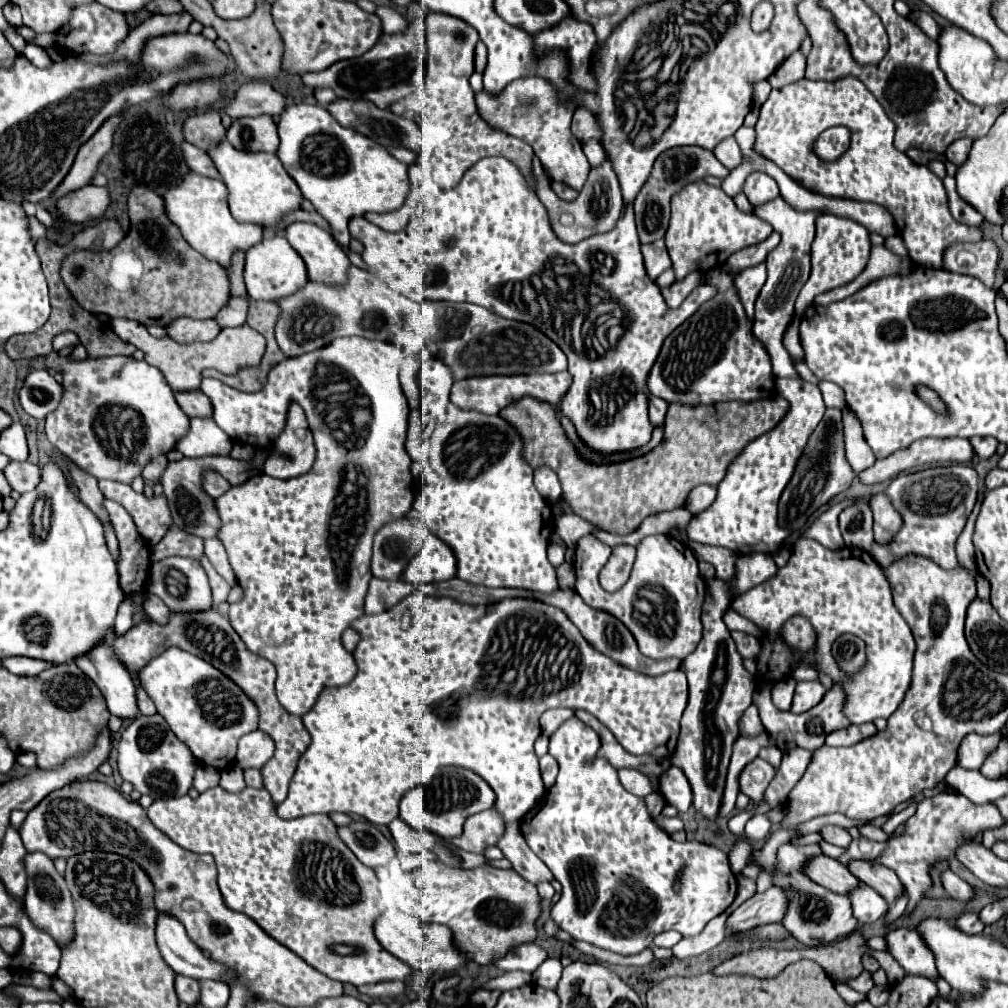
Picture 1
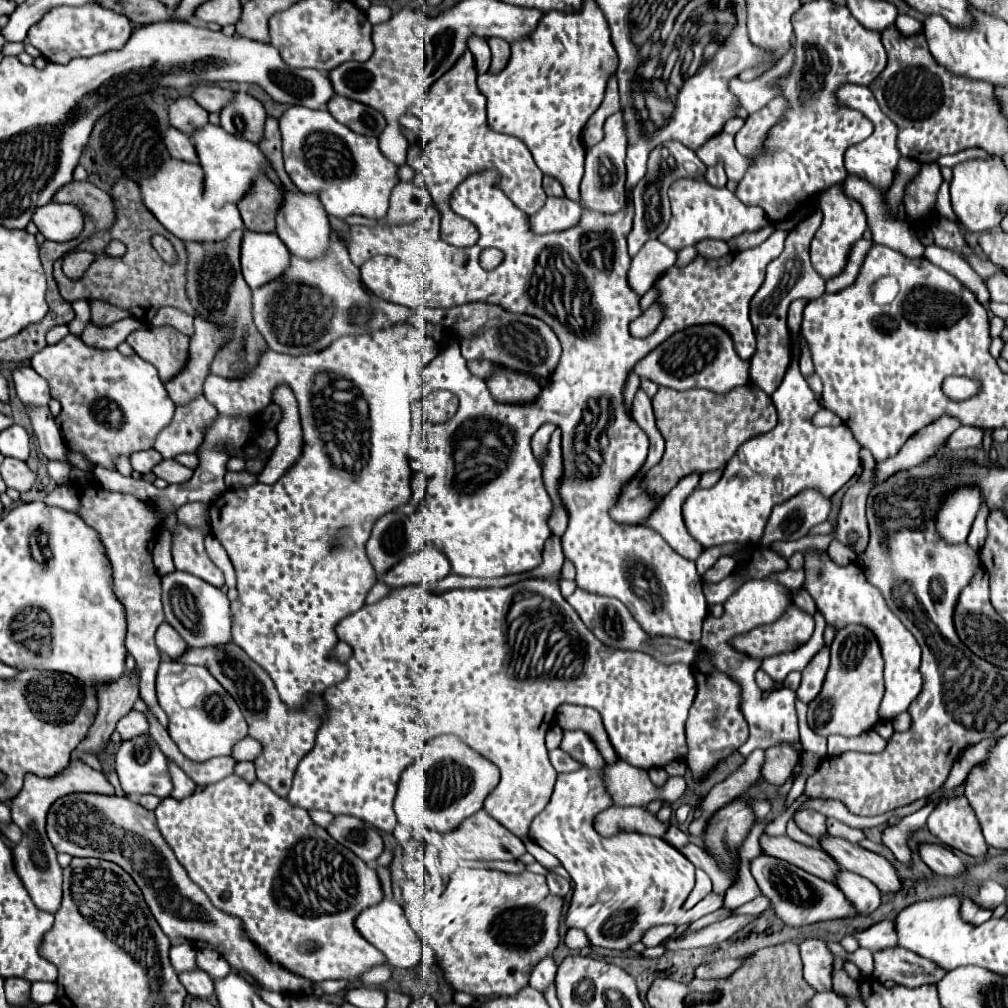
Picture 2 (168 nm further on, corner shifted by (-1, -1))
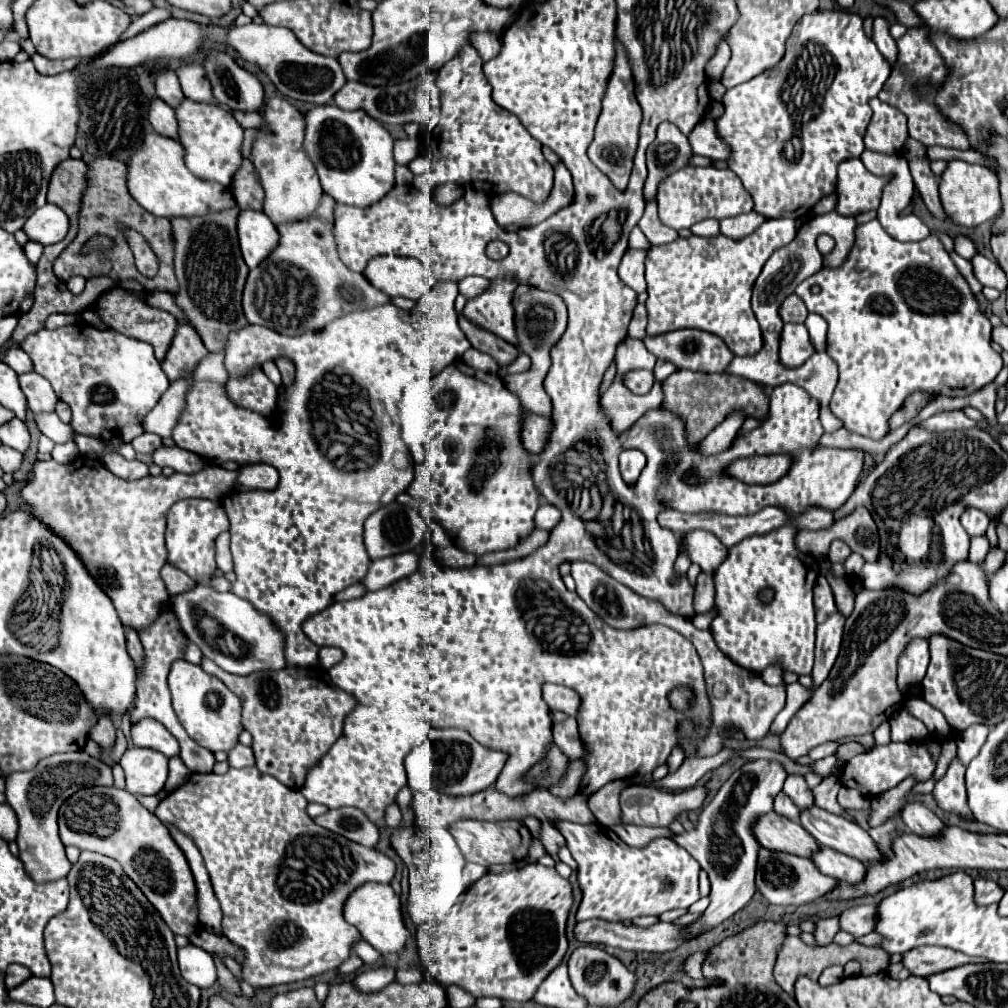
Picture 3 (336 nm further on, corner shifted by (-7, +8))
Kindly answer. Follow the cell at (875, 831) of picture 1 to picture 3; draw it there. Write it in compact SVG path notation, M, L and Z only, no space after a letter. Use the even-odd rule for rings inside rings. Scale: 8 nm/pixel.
M833 775L825 777L815 789L811 789L813 797L815 797L815 805L819 805L819 807L823 807L827 811L833 811L835 815L845 815L849 821L853 821L853 817L847 815L839 807L839 803L837 803L837 791L839 791L839 787L841 787L841 783L839 783L837 777L833 777Z

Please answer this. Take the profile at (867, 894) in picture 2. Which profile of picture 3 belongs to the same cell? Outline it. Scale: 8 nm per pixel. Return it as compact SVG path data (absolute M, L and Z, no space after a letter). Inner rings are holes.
M819 845L819 849L809 855L809 859L823 875L829 875L833 879L841 879L847 883L857 883L863 879L863 863L861 861L857 861L849 855L837 853L829 847Z

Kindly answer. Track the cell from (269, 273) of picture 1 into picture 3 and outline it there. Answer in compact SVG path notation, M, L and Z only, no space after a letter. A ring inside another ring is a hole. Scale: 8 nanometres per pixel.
M241 211L237 217L237 233L241 255L249 269L257 267L277 245L277 229L263 211Z

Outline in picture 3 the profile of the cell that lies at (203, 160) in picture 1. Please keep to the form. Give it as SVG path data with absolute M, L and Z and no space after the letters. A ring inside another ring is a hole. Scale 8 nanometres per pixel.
M153 99L149 103L149 123L157 133L177 139L177 119L173 115L173 109L161 99Z

